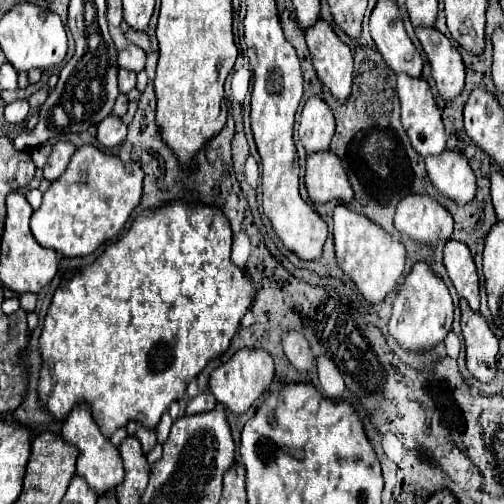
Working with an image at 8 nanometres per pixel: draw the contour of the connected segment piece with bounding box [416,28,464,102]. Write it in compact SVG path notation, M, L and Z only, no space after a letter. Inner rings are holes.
M436 28L416 30L416 36L428 56L432 78L440 96L450 102L464 90L464 62L456 46Z

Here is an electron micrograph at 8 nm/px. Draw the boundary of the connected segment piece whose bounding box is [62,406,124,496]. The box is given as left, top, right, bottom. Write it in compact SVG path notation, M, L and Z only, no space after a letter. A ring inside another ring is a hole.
M78 406L68 414L68 418L62 424L62 438L68 444L78 448L80 454L78 454L78 462L76 462L76 474L88 482L88 486L96 492L96 496L104 496L124 482L122 458L120 458L118 450L110 444L110 440L102 436L102 432L98 430L98 426L92 420L90 410L86 406Z

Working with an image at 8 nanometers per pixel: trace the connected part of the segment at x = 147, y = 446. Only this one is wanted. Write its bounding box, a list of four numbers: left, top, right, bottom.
[136,426,156,454]

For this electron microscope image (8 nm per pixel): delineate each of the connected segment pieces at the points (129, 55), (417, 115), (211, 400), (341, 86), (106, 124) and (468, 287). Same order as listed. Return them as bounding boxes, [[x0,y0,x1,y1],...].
[[118,46,146,72],[398,74,446,158],[186,390,216,414],[304,20,354,102],[98,116,128,148],[444,240,480,312]]

